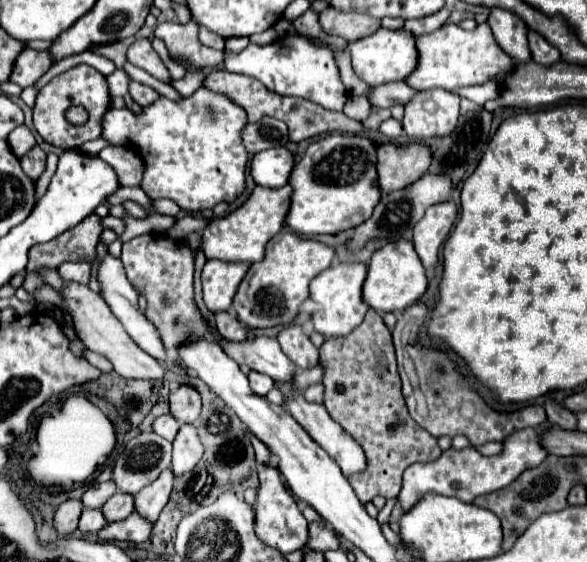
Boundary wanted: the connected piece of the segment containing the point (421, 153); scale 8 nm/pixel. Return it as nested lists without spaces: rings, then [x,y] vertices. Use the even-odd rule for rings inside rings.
[[[384,143],[378,147],[378,187],[382,193],[392,193],[412,185],[430,167],[430,149],[418,143],[394,145]]]

